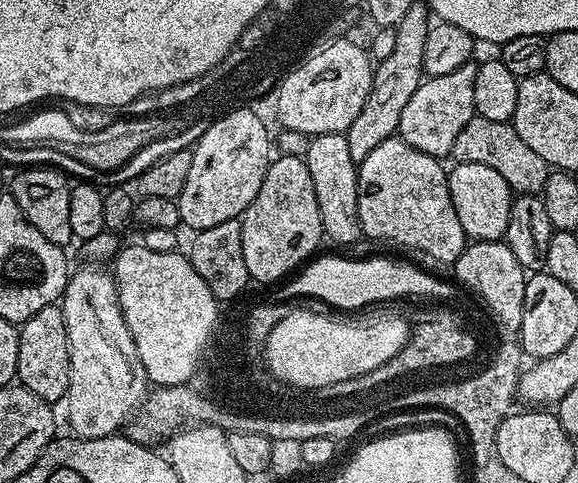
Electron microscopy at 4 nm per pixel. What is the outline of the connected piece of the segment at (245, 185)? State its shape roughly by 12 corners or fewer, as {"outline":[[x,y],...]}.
{"outline":[[254,114],[209,125],[176,201],[197,233],[246,212],[272,162]]}

